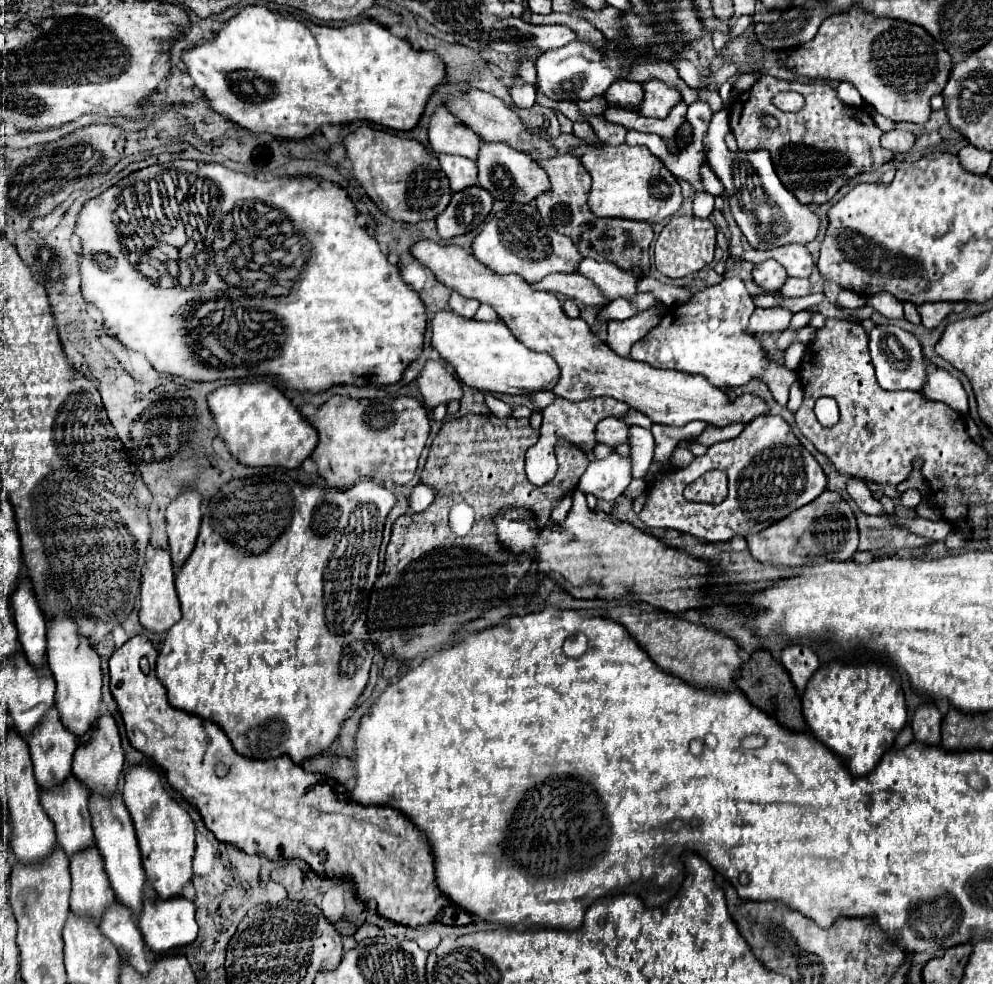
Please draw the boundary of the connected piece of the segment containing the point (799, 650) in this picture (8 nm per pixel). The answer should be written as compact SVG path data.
M789 645L781 651L781 663L791 675L797 693L803 693L807 681L819 669L819 657L809 645Z

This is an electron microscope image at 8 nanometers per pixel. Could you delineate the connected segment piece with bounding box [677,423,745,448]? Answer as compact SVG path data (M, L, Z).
M743 423L728 425L724 428L708 426L706 430L697 437L697 439L693 441L682 441L677 445L677 447L687 448L687 445L691 445L691 443L699 443L710 447L717 442L736 438L744 428L745 424Z

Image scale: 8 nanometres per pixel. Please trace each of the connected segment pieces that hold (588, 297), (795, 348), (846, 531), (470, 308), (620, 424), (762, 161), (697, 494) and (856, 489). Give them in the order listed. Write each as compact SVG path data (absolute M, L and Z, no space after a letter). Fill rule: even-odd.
M553 273L553 275L545 277L543 281L535 283L533 289L561 293L561 295L565 295L569 299L575 299L575 301L587 305L587 307L601 307L601 305L609 303L603 297L603 293L599 293L599 289L595 287L595 283L589 281L587 277L579 275L579 273L571 273L571 275Z
M793 343L793 345L785 351L784 366L787 367L787 369L795 369L795 367L799 367L805 349L807 349L807 347L801 345L801 343Z
M823 491L811 505L797 509L787 515L783 521L773 523L761 533L749 535L749 551L761 563L773 563L783 567L801 567L809 563L813 557L833 559L833 561L849 561L857 551L859 531L855 515L849 503L833 491Z
M453 293L451 299L449 299L449 307L451 307L451 311L455 311L457 315L467 317L467 319L473 319L473 315L475 315L477 309L479 309L479 301L467 299L467 297L459 295L459 293Z
M607 417L607 419L599 421L595 439L597 439L597 443L617 447L619 443L627 441L627 433L629 433L629 425L625 421L615 419L615 417Z
M727 109L713 115L711 127L705 137L705 145L709 147L707 157L709 157L711 169L725 185L731 213L733 213L739 229L743 231L743 235L751 243L751 247L775 249L775 247L781 247L787 243L807 245L809 241L813 241L819 233L817 213L809 205L801 205L797 201L797 197L785 189L785 185L779 181L779 177L771 165L767 151L751 151L751 153L729 151L725 145L725 139L723 139L727 133L727 123L729 123ZM739 171L741 171L741 175L739 175ZM761 209L767 209L767 211L761 211ZM761 225L775 227L775 233L761 233L759 231Z
M707 471L697 481L685 487L687 501L701 501L701 503L721 503L727 495L727 477L723 471Z
M851 477L847 481L847 493L849 497L857 503L857 507L863 511L863 513L869 513L869 515L883 515L883 507L879 501L873 499L867 483L863 479L857 479L857 477Z

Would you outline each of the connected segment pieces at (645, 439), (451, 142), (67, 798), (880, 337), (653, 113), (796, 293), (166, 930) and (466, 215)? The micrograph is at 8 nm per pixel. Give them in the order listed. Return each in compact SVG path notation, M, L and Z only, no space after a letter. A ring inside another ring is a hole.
M631 425L629 433L629 447L631 447L631 475L633 479L645 479L649 465L653 462L655 441L649 429Z
M439 109L431 117L429 125L429 143L435 153L451 153L467 159L477 159L481 137L467 129L457 117L453 117L447 109Z
M71 775L71 781L67 781L63 789L55 789L55 793L43 793L41 789L41 805L51 817L57 843L65 849L67 857L87 849L93 841L87 801L89 793L79 781L75 781L75 775Z
M881 325L871 329L869 333L869 349L871 361L877 371L877 381L883 389L909 389L919 391L925 383L925 365L923 365L923 351L915 335L895 327L895 325Z
M649 79L641 83L643 87L643 101L637 107L637 113L643 117L657 117L665 119L673 105L679 101L679 91L659 79Z
M787 279L783 283L783 287L777 291L779 295L783 297L803 297L803 295L809 295L809 279Z
M147 881L147 905L143 907L143 917L139 917L139 929L143 933L145 943L155 953L169 953L175 947L185 947L197 937L195 905L185 897L173 897L171 901L163 901Z
M469 187L453 193L449 207L437 217L437 229L443 239L451 239L477 229L493 207L493 197L481 187Z

